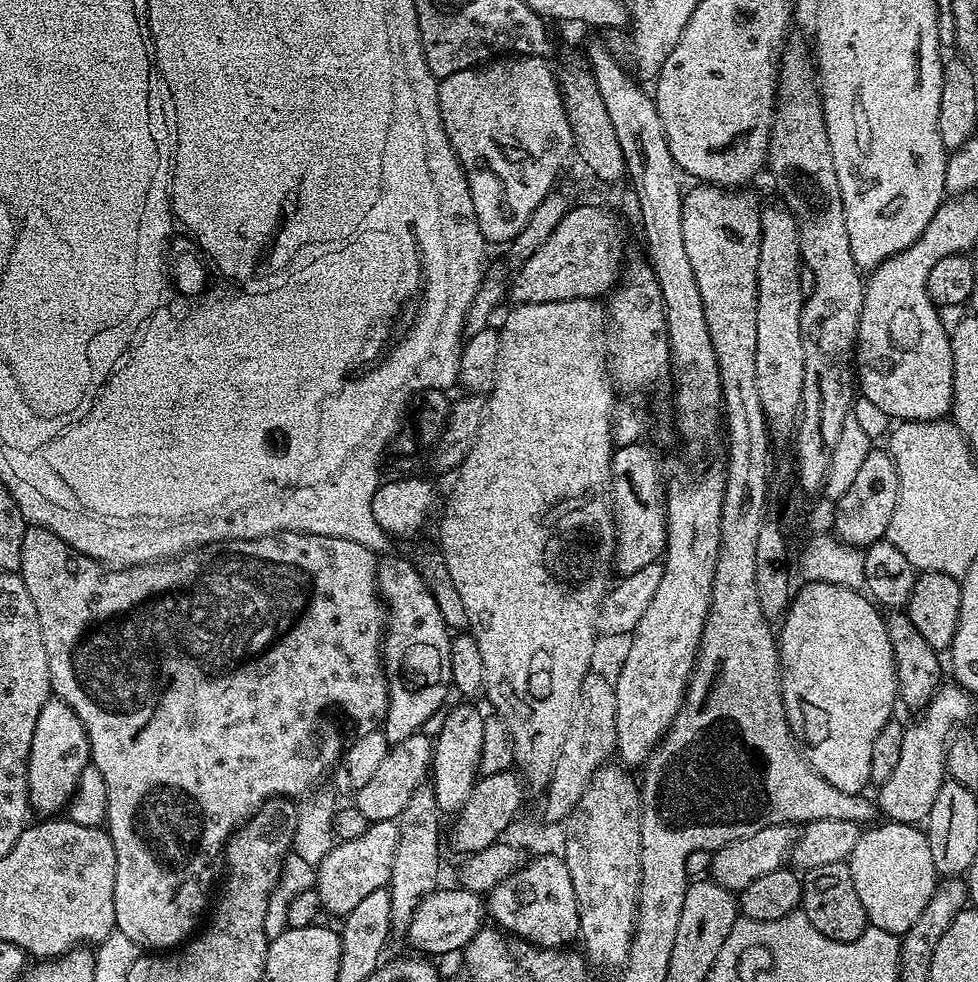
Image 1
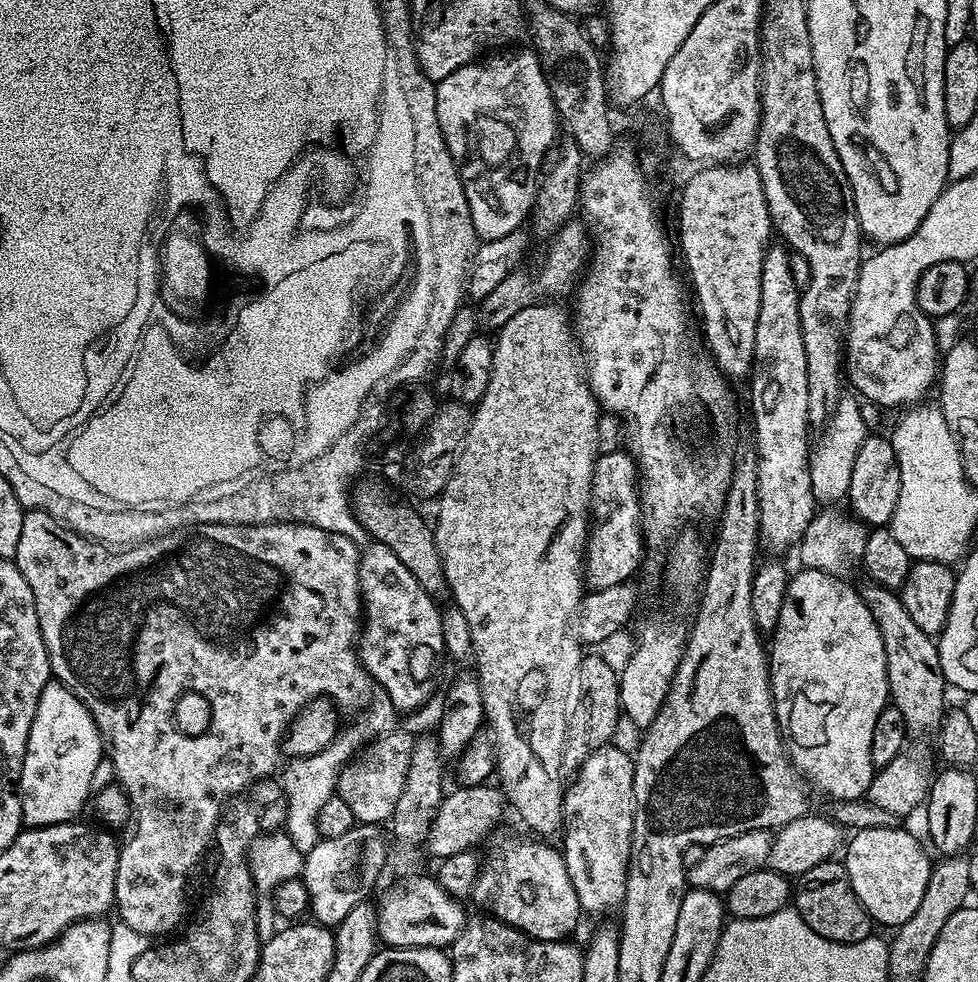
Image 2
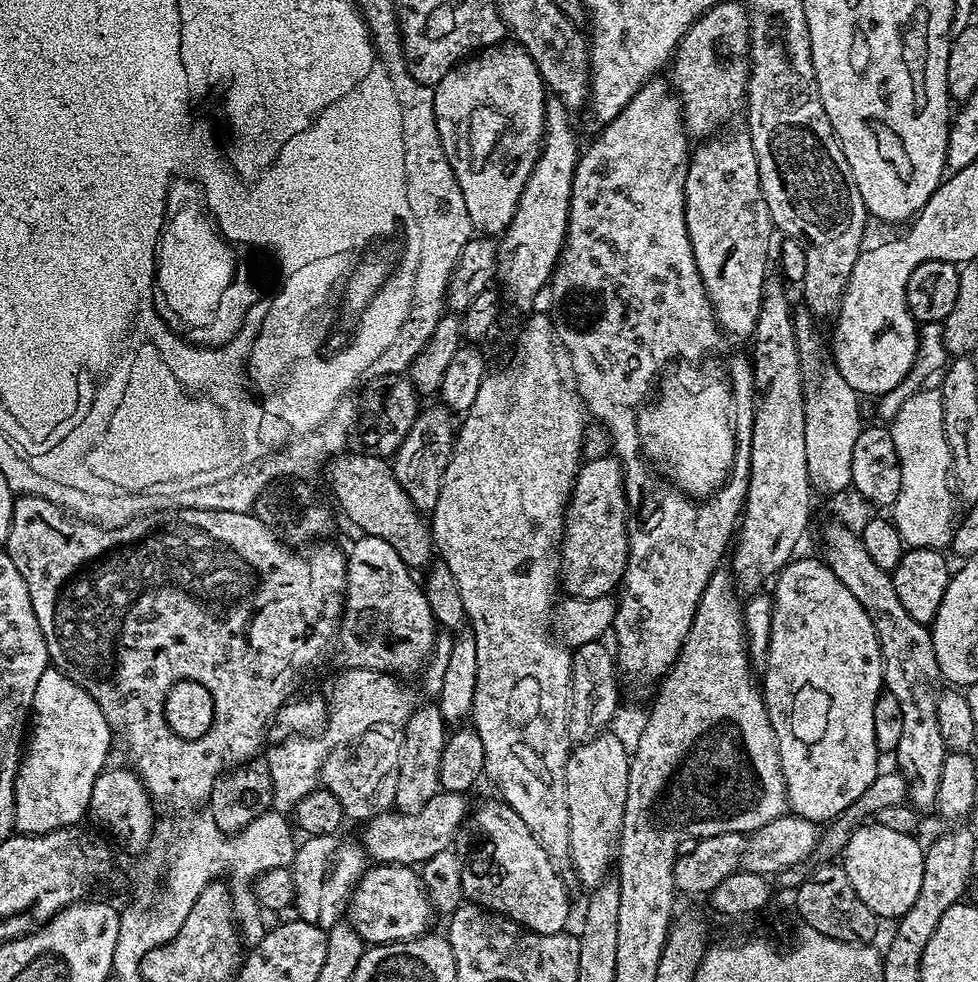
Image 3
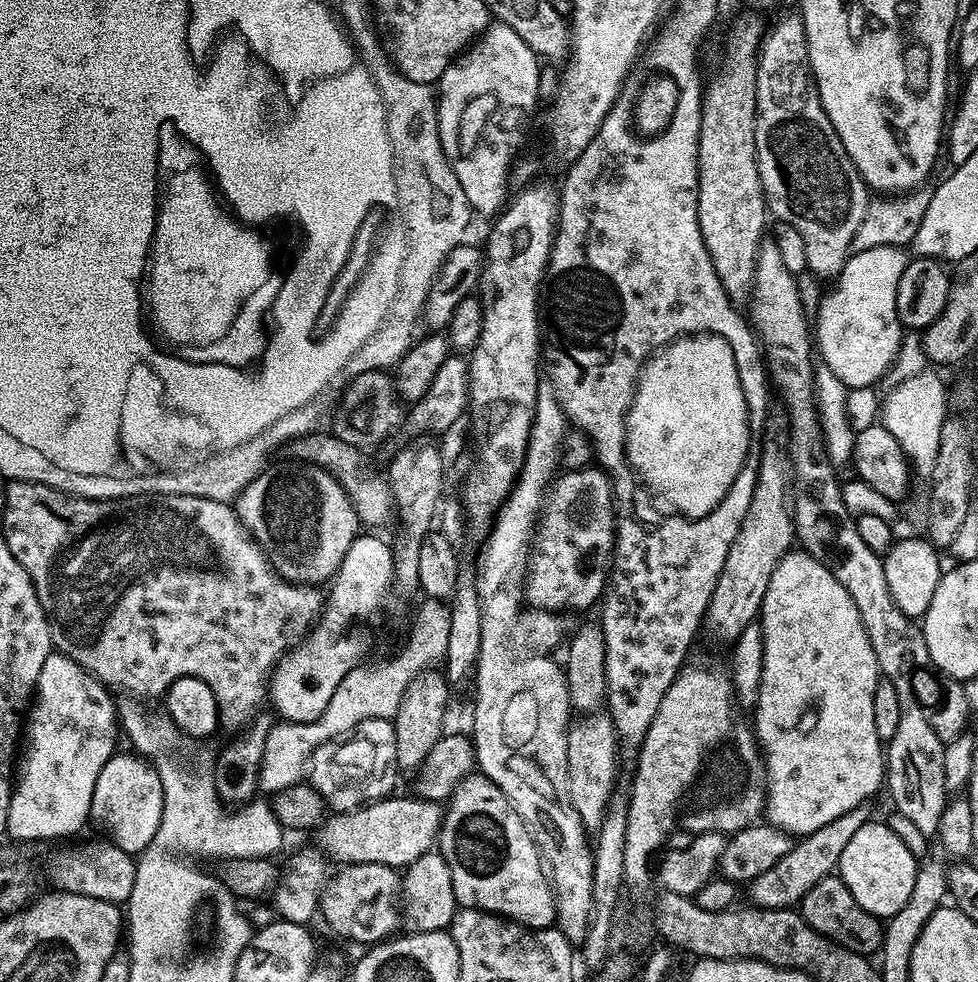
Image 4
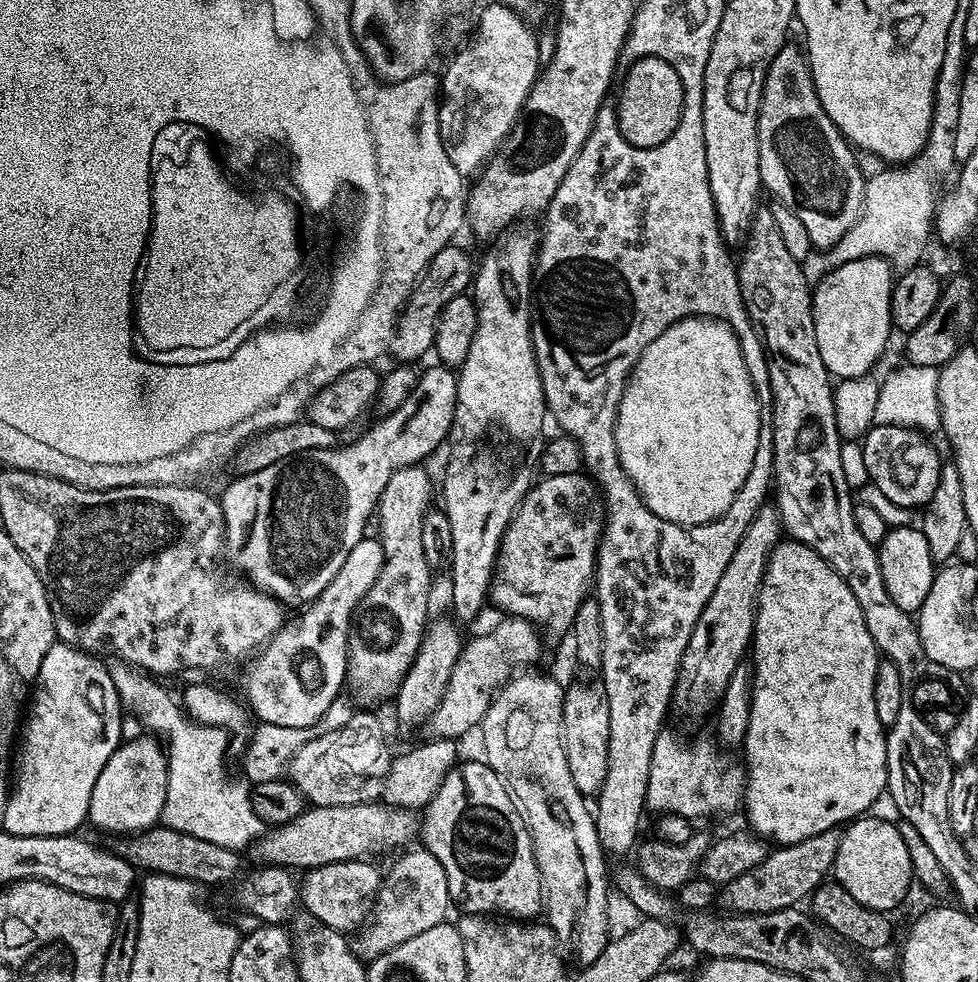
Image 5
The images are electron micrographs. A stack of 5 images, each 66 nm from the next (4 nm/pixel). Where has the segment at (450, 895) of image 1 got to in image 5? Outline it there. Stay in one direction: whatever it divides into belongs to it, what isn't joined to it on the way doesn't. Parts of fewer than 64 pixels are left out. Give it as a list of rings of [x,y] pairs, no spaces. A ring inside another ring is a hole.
[[[367,859],[334,862],[321,868],[307,869],[305,876],[308,877],[298,884],[298,900],[303,911],[345,934],[355,933],[369,923],[382,883],[382,872],[372,862]]]

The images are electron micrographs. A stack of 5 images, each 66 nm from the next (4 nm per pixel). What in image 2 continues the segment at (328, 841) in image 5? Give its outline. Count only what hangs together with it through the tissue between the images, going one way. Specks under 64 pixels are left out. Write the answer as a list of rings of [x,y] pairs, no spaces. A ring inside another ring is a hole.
[[[491,783],[479,784],[478,786],[456,786],[456,789],[449,791],[444,801],[438,806],[434,814],[434,822],[428,831],[426,849],[435,858],[462,854],[475,849],[479,840],[488,836],[488,831],[499,822],[506,812],[506,797],[499,787]]]

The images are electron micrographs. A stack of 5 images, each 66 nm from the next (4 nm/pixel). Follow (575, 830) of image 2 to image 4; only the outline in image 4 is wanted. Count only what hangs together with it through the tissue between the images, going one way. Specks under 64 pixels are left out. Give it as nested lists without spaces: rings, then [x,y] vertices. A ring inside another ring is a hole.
[[[597,710],[591,714],[579,717],[580,721],[573,723],[568,730],[568,741],[566,742],[566,766],[568,767],[568,793],[570,802],[574,802],[574,810],[582,818],[585,829],[599,829],[600,823],[608,809],[616,788],[616,748],[618,749],[618,737],[616,727],[607,711]]]

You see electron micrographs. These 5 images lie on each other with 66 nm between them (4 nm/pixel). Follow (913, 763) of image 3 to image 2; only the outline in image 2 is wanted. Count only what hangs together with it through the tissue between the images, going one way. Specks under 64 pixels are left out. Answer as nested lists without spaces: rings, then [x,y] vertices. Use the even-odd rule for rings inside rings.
[[[871,582],[865,585],[862,595],[882,634],[882,646],[886,650],[886,674],[891,703],[902,710],[902,718],[906,718],[909,733],[928,732],[931,728],[933,731],[943,720],[946,711],[946,681],[942,674],[937,641],[918,630],[914,618],[906,614],[906,606],[902,606],[899,595],[893,589]]]

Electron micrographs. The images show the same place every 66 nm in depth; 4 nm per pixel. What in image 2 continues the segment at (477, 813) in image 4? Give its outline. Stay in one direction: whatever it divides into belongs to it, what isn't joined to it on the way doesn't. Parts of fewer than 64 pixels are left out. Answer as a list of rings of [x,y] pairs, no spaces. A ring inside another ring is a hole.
[[[504,840],[496,844],[483,861],[476,884],[472,888],[471,903],[477,904],[477,909],[491,914],[497,920],[514,926],[519,932],[533,936],[536,940],[562,940],[571,937],[576,923],[582,919],[578,894],[574,894],[574,886],[570,882],[570,874],[566,870],[561,849],[547,848],[544,844],[535,844],[532,840]]]

